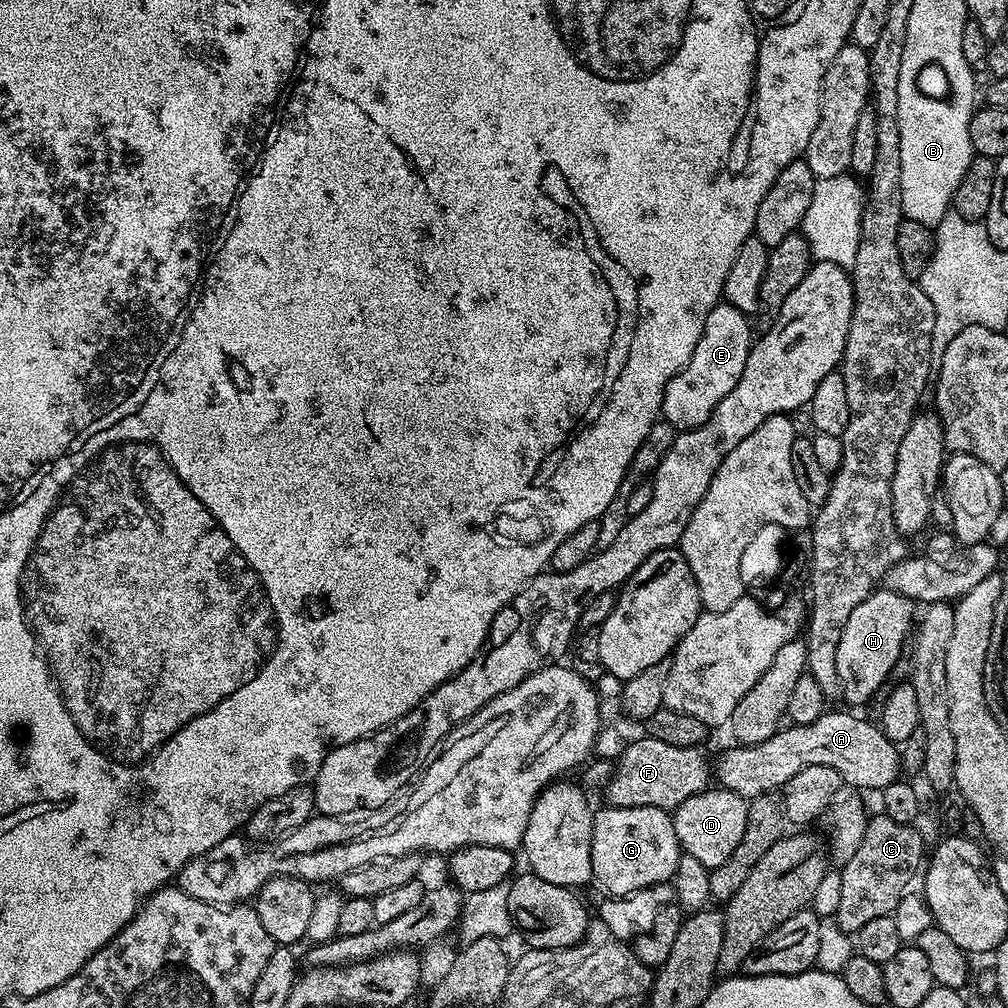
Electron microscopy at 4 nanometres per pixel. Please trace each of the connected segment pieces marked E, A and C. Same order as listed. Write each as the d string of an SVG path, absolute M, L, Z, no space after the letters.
M723 302L716 304L710 314L706 314L706 326L702 326L702 338L690 354L690 362L676 376L668 379L664 397L660 403L662 418L678 430L702 426L714 406L734 390L742 370L746 370L746 358L754 343L754 328L749 317L742 310Z
M826 710L820 715L817 720L810 722L809 724L792 724L791 726L781 727L780 731L774 733L770 738L766 738L766 742L758 742L757 744L740 744L739 746L732 746L736 748L728 748L721 754L717 760L714 760L714 780L719 787L729 788L734 794L745 798L751 798L753 796L761 796L767 792L775 792L783 789L786 782L790 782L790 778L794 778L794 774L798 774L798 770L806 770L806 766L830 766L830 770L838 770L841 781L845 785L848 784L849 789L860 790L856 788L876 788L875 790L883 790L886 786L893 784L895 780L901 775L902 769L900 766L900 754L895 743L892 743L890 738L883 733L880 729L879 723L873 722L872 724L868 720L863 720L860 716L855 716L855 711L844 710L848 712L832 712L832 710Z
M883 814L869 819L862 846L858 846L854 858L839 869L842 894L834 917L842 931L855 934L866 922L895 912L898 902L909 891L912 875L921 871L926 856L924 840L916 830L913 825L899 824Z

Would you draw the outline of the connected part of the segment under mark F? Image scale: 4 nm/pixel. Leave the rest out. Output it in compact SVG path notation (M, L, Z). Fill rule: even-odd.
M644 734L641 740L625 743L624 752L614 761L612 777L608 779L607 803L614 808L641 808L654 806L675 810L699 792L710 786L710 760L703 756L700 748L669 746L658 742L658 738Z

